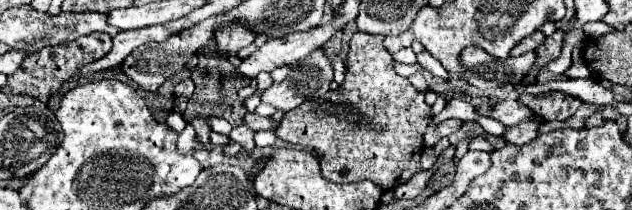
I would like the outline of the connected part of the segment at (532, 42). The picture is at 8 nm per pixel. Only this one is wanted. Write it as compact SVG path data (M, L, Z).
M541 31L525 37L521 43L517 43L513 49L511 49L511 55L523 55L523 53L529 53L529 51L535 51L535 47L545 39L545 35Z

